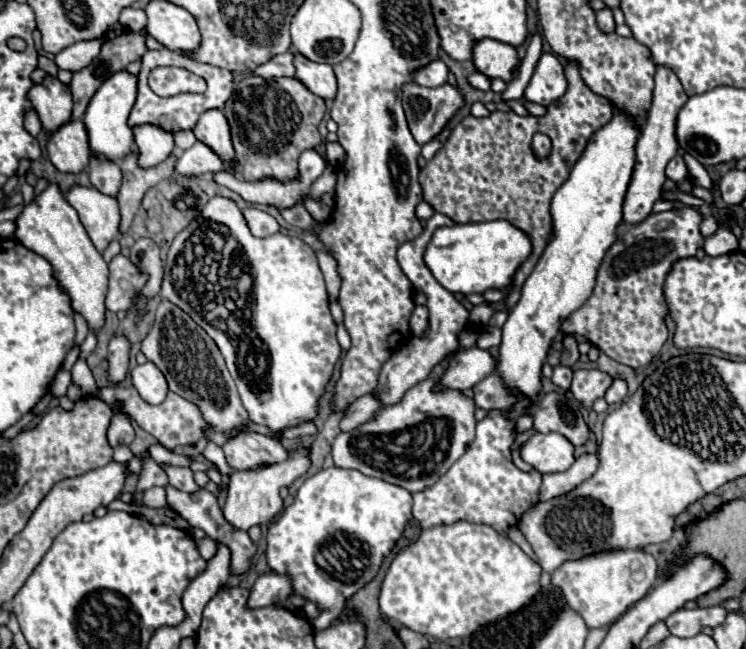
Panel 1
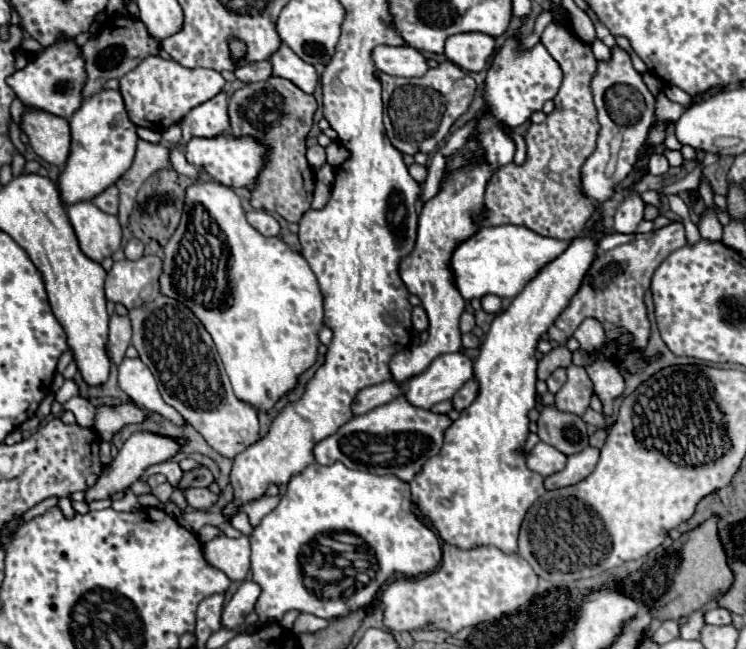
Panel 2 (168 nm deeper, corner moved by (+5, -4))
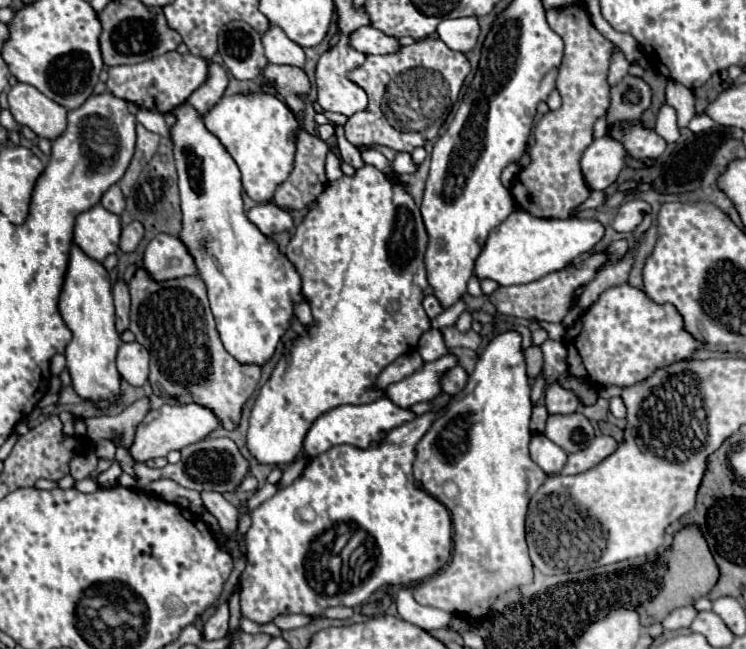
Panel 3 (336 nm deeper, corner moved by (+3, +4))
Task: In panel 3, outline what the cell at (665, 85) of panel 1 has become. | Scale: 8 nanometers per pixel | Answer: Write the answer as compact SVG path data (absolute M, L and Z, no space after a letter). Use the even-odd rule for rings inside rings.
M625 202L613 220L613 230L621 234L633 232L643 222L645 214L651 214L651 206L647 202Z

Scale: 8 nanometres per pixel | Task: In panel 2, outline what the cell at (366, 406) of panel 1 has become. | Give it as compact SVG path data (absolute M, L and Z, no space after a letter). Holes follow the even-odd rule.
M391 380L375 384L375 386L369 386L369 388L363 388L357 394L357 398L355 398L353 406L351 406L353 416L361 416L361 414L365 414L365 412L369 412L369 410L373 410L377 406L383 406L383 404L391 402L399 394L401 394L401 386L393 384Z

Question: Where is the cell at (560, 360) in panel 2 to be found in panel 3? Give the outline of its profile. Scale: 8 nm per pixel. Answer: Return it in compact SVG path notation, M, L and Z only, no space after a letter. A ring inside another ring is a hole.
M529 346L523 350L525 362L527 362L527 376L535 378L541 372L541 364L543 364L543 354L539 346Z

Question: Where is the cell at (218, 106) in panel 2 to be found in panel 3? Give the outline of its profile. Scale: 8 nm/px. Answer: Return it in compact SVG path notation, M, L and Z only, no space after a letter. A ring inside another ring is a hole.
M209 60L209 72L205 84L201 84L189 96L187 102L193 104L199 114L207 114L207 108L211 108L211 104L217 104L223 98L225 88L227 88L227 70L221 64Z

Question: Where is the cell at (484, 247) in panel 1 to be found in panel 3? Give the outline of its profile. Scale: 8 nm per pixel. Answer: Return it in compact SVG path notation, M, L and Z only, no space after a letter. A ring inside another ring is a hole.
M513 210L513 214L491 230L483 252L475 262L477 278L491 278L501 286L529 284L551 272L563 270L579 254L591 252L593 246L605 236L605 228L597 220L565 218L545 220L535 218L525 210Z

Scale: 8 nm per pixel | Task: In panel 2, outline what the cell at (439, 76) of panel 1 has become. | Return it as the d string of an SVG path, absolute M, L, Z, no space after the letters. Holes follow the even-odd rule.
M377 46L373 50L373 60L375 60L377 68L389 76L421 78L429 70L427 58L411 46L401 46L401 48Z

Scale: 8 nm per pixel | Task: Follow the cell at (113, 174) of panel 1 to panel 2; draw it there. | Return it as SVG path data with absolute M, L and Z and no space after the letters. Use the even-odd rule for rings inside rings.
M109 186L105 192L101 192L99 196L95 196L91 200L97 208L101 208L107 214L117 214L117 204L119 204L119 192L115 186Z

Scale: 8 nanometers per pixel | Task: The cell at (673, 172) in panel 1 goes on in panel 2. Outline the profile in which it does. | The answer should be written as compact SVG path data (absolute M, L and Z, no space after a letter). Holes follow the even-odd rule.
M653 154L651 158L649 158L649 172L653 174L653 176L661 176L661 174L665 174L669 170L669 162L667 162L667 158L663 156L663 154Z

